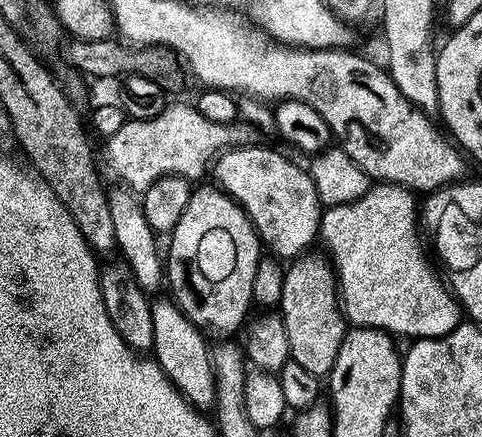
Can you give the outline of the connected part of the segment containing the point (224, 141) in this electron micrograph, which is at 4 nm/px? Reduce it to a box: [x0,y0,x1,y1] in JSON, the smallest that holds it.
[105,104,250,191]

